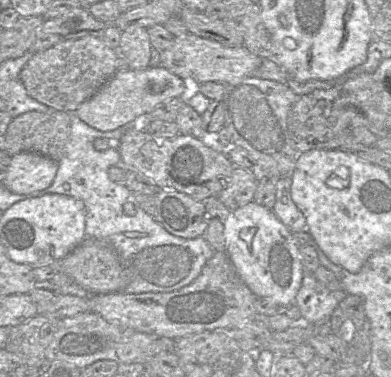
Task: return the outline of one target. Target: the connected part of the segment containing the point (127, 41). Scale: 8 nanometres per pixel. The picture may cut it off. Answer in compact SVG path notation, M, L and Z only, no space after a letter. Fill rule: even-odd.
M129 26L121 34L119 47L129 62L129 68L139 70L151 66L153 47L146 28Z

